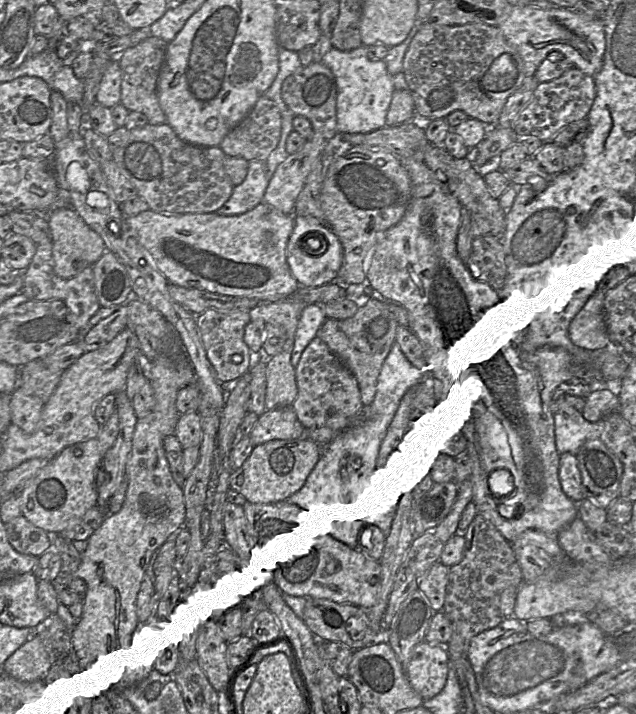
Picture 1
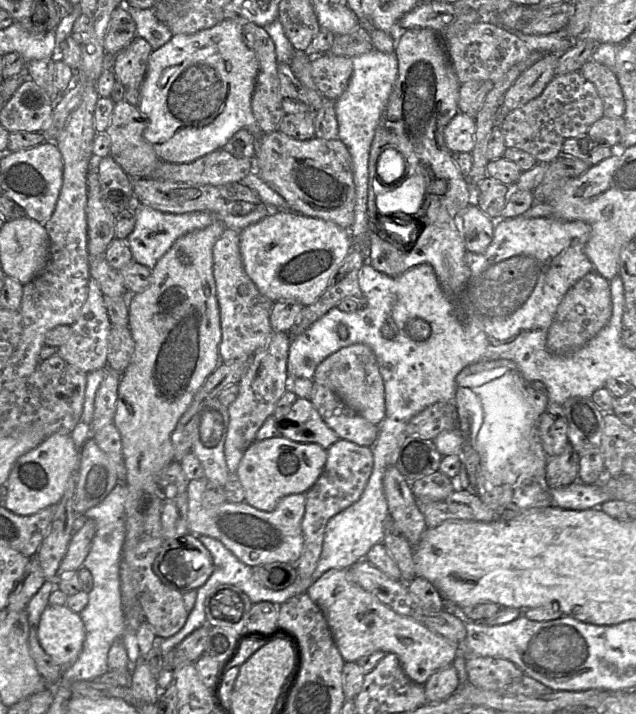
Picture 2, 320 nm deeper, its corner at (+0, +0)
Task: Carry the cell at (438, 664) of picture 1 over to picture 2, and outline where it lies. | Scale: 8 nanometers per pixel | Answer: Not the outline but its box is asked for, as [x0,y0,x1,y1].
[306,569,459,685]

